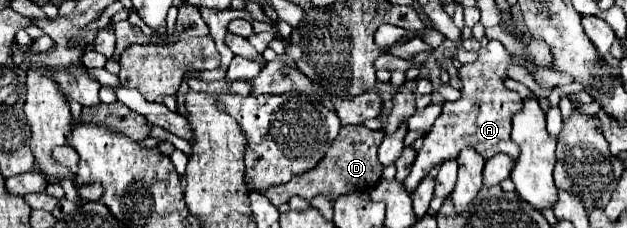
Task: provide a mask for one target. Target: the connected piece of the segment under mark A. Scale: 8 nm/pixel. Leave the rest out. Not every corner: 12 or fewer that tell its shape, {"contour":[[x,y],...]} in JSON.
{"contour":[[499,41],[463,65],[461,99],[425,135],[405,187],[463,147],[519,157],[505,89],[511,55]]}

